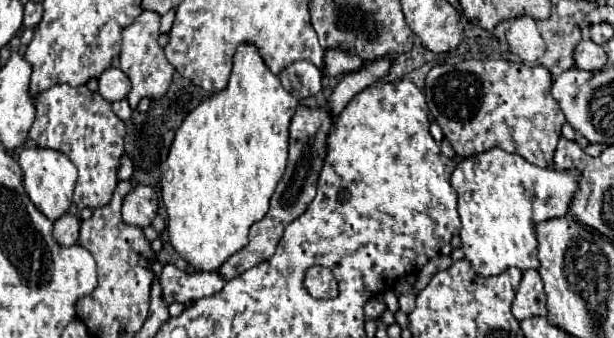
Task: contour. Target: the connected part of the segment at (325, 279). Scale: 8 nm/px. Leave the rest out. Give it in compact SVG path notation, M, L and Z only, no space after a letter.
M311 267L305 275L305 289L315 299L331 299L337 291L337 279L331 275L331 269L327 267Z

